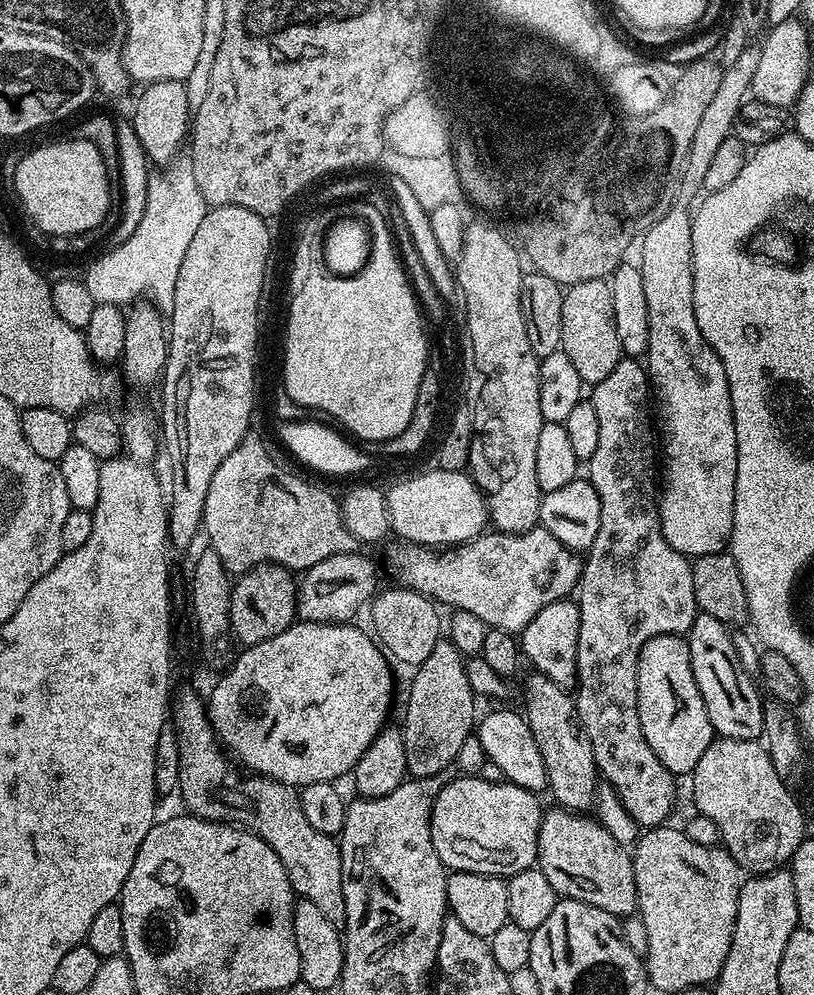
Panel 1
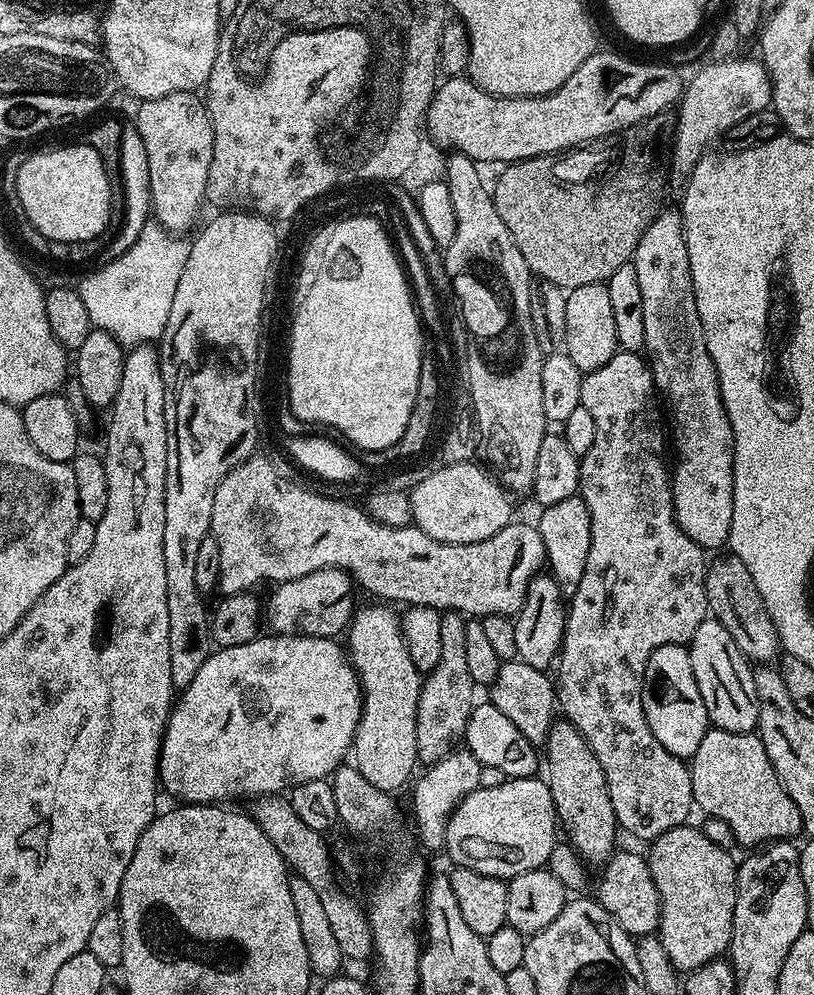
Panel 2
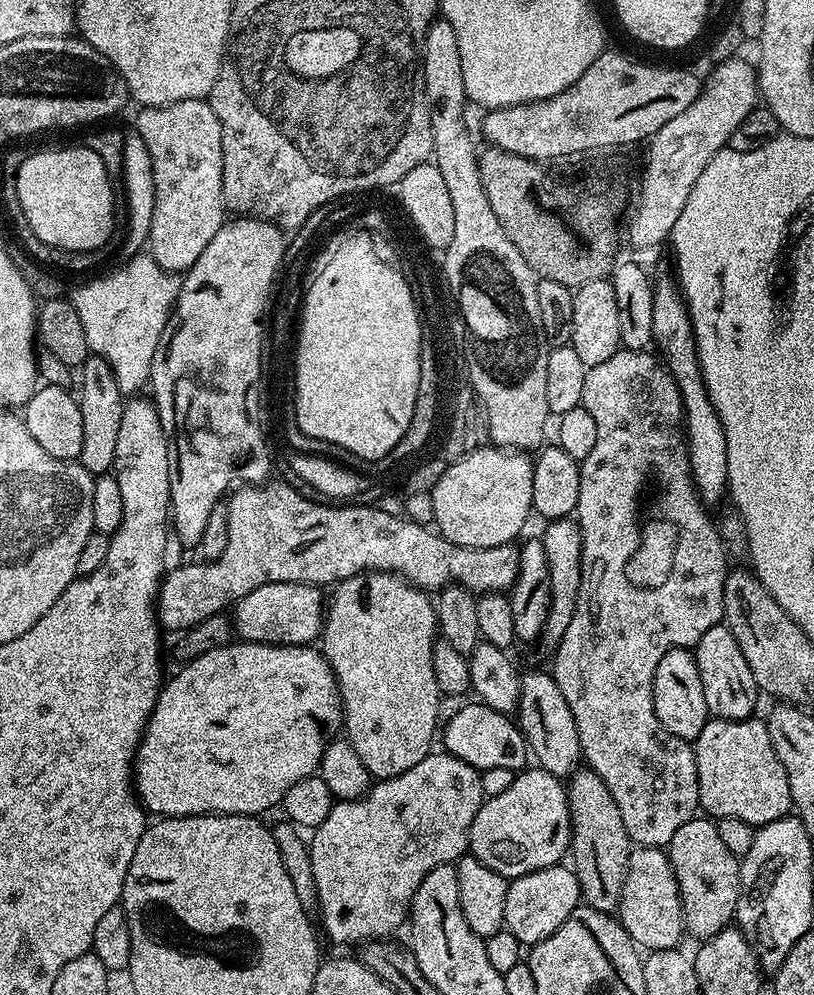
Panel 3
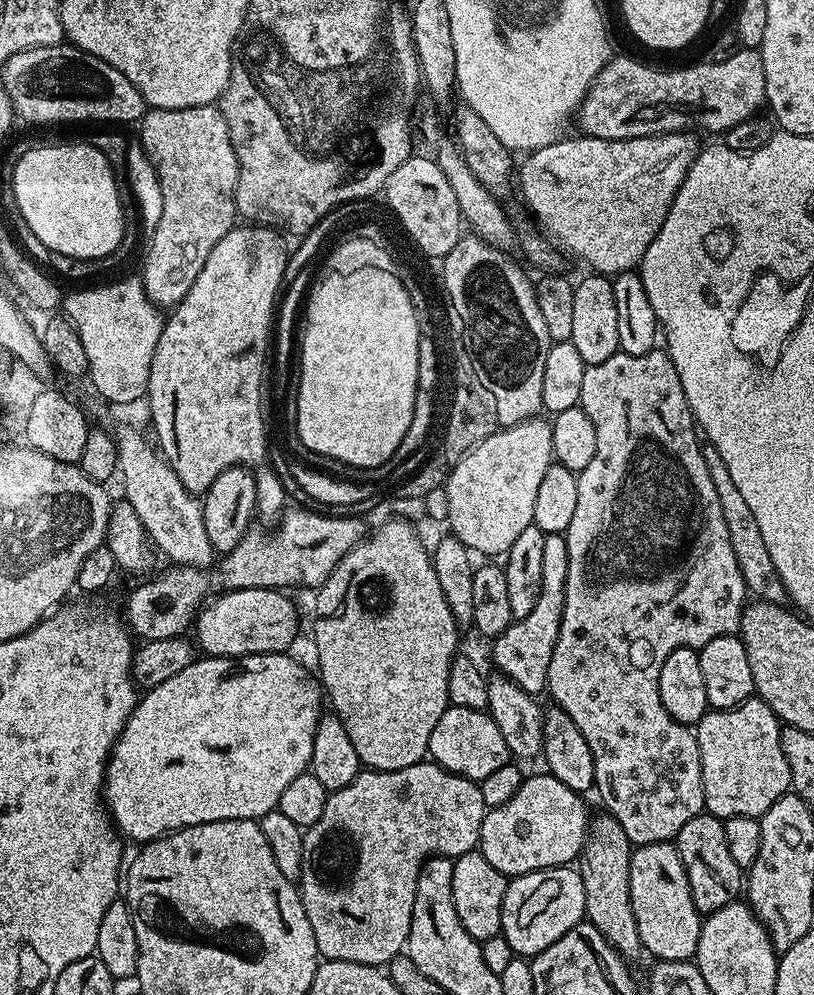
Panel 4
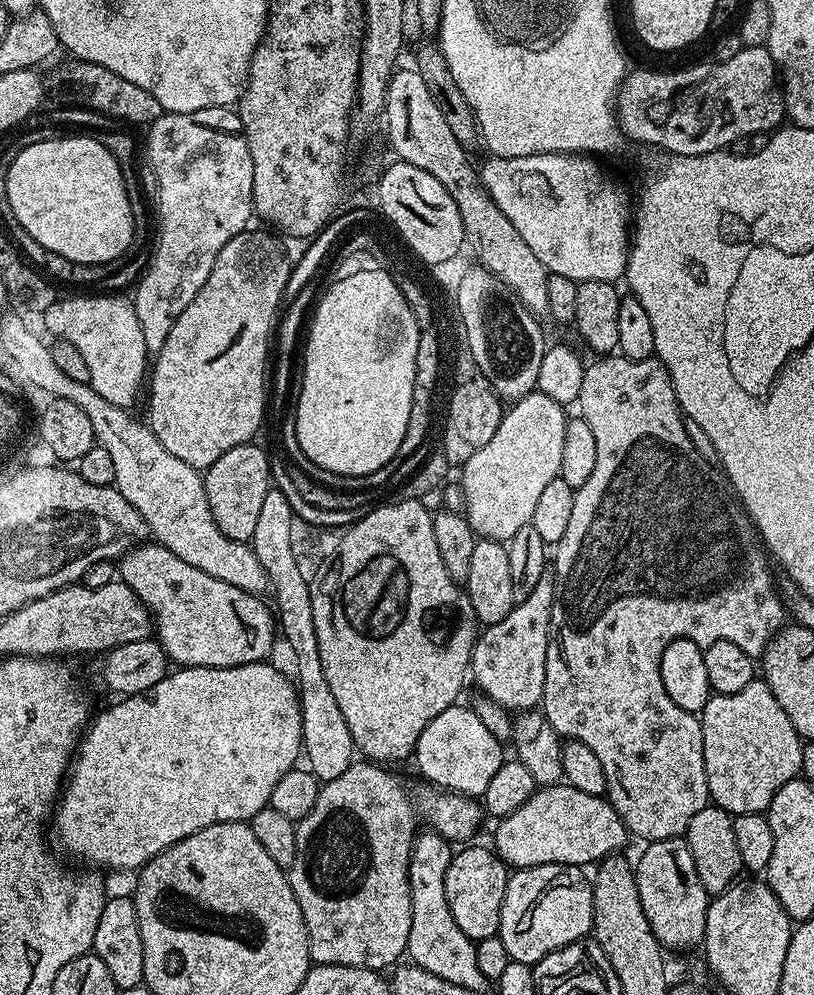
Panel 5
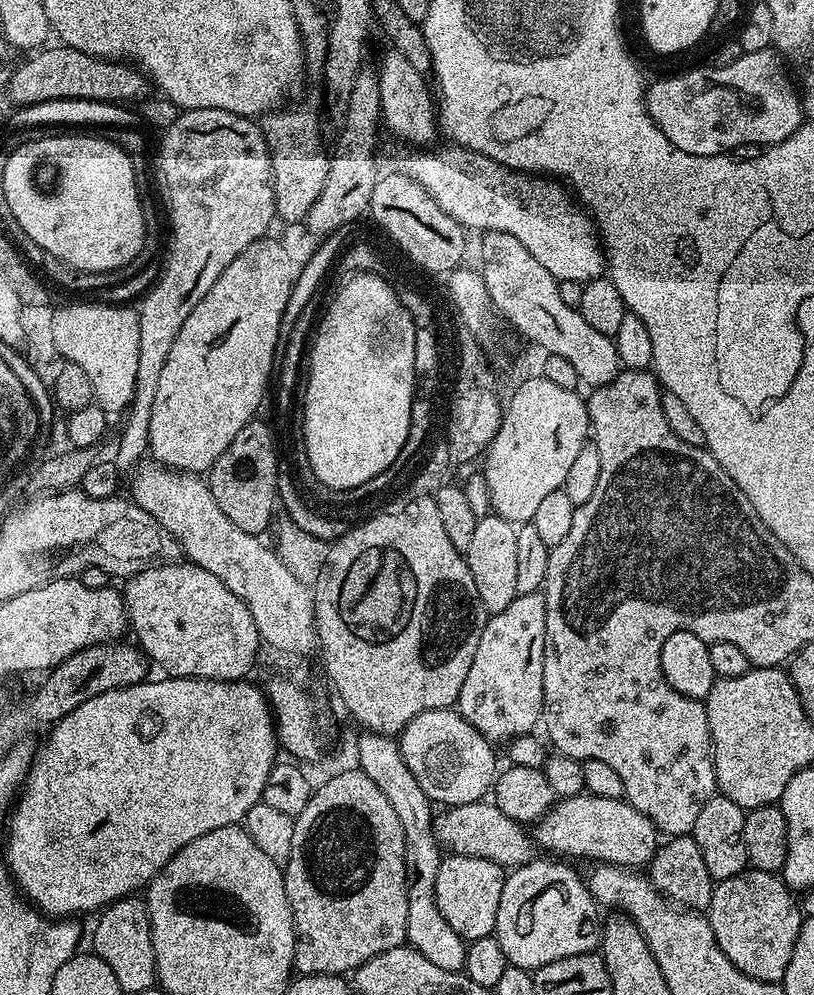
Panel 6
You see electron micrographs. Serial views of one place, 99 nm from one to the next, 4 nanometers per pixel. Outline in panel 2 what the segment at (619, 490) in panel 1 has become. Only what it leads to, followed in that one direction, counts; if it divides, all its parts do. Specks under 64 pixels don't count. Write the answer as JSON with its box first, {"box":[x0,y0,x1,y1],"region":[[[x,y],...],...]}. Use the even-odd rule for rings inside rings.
{"box":[556,350,709,842],"region":[[[617,350],[606,362],[606,366],[598,366],[598,370],[587,373],[582,382],[581,408],[590,410],[594,418],[594,446],[585,456],[580,457],[580,490],[579,495],[586,502],[590,510],[590,554],[586,558],[586,570],[582,578],[576,584],[570,596],[570,603],[566,608],[566,619],[564,622],[564,640],[560,643],[558,653],[558,668],[560,664],[560,680],[556,684],[556,695],[558,697],[558,708],[563,719],[576,725],[577,730],[584,735],[590,750],[594,750],[594,758],[602,762],[602,774],[606,774],[606,790],[610,790],[610,806],[614,806],[617,825],[624,828],[632,836],[640,840],[651,842],[656,840],[666,830],[679,828],[685,823],[684,820],[691,812],[694,812],[694,801],[692,798],[692,769],[685,761],[678,759],[650,730],[650,722],[646,722],[646,710],[642,706],[644,697],[644,675],[646,674],[646,662],[650,662],[650,654],[658,650],[658,646],[667,644],[687,645],[692,639],[694,630],[709,615],[708,599],[706,598],[706,574],[708,573],[709,561],[704,560],[705,549],[695,544],[689,536],[682,531],[676,521],[674,506],[672,505],[672,478],[669,465],[664,465],[664,436],[666,440],[666,424],[660,421],[660,408],[656,405],[658,393],[656,383],[652,377],[652,369],[645,357],[640,352],[625,352]]]}

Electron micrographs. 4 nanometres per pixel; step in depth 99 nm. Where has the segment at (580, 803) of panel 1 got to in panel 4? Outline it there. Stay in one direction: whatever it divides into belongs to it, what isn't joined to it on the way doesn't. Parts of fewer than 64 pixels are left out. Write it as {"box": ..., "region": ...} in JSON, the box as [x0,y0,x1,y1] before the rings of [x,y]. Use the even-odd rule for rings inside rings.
{"box":[578,815,644,962],"region":[[[593,815],[588,839],[584,841],[584,850],[578,860],[578,871],[586,894],[584,914],[587,923],[593,924],[604,935],[606,942],[610,942],[612,949],[628,962],[638,959],[644,952],[642,938],[638,938],[638,922],[634,922],[634,906],[630,898],[633,851],[630,838],[626,838],[626,830],[622,830],[613,816]]]}

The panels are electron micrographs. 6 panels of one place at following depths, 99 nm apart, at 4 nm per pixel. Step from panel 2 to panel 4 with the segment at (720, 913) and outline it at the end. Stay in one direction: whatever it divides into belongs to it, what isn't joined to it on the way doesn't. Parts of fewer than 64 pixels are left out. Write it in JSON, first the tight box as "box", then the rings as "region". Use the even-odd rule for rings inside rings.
{"box":[674,814,742,914],"region":[[[701,814],[690,818],[690,822],[686,822],[686,826],[682,826],[674,843],[682,858],[682,866],[686,866],[686,878],[690,878],[690,894],[694,898],[694,906],[701,914],[722,910],[722,906],[733,903],[739,897],[736,896],[739,892],[741,895],[742,869],[738,866],[738,862],[734,862],[730,849],[726,846],[724,821],[719,816]]]}

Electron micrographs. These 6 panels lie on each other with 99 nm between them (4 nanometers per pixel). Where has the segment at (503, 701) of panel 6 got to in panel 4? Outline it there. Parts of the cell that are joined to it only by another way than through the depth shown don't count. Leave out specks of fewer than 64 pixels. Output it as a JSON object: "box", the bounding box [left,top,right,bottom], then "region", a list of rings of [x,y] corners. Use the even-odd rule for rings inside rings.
{"box":[491,535,570,694],"region":[[[545,535],[542,586],[538,602],[534,602],[534,610],[530,610],[526,618],[513,620],[512,625],[502,635],[491,641],[495,671],[522,686],[522,690],[533,694],[543,693],[548,682],[550,658],[554,658],[554,646],[558,642],[558,630],[562,626],[562,606],[566,606],[566,569],[569,560],[570,554],[563,535]]]}

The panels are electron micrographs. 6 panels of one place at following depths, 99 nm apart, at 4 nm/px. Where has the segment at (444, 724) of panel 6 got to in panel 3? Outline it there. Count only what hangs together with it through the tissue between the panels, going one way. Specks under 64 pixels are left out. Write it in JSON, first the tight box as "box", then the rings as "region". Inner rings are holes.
{"box":[442,702,530,773],"region":[[[479,702],[473,704],[464,704],[452,717],[448,720],[448,725],[443,725],[442,740],[444,736],[443,751],[450,753],[452,756],[462,758],[462,762],[466,762],[470,766],[478,769],[493,768],[494,766],[506,766],[506,770],[519,773],[521,769],[529,763],[530,753],[528,744],[524,740],[524,735],[520,733],[520,725],[511,715],[499,712],[498,710],[490,710],[490,706]]]}

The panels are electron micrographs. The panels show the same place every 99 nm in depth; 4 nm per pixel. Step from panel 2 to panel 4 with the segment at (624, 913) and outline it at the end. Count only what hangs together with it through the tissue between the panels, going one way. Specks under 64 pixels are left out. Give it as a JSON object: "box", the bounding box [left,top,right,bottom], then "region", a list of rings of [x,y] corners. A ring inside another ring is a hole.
{"box":[630,843,702,961],"region":[[[675,843],[641,844],[633,851],[630,898],[634,906],[634,922],[638,922],[638,938],[642,938],[642,946],[647,955],[654,956],[657,961],[691,961],[695,957],[702,914],[694,906],[694,898],[690,894],[690,878],[686,878],[686,866],[682,866],[682,858]]]}

